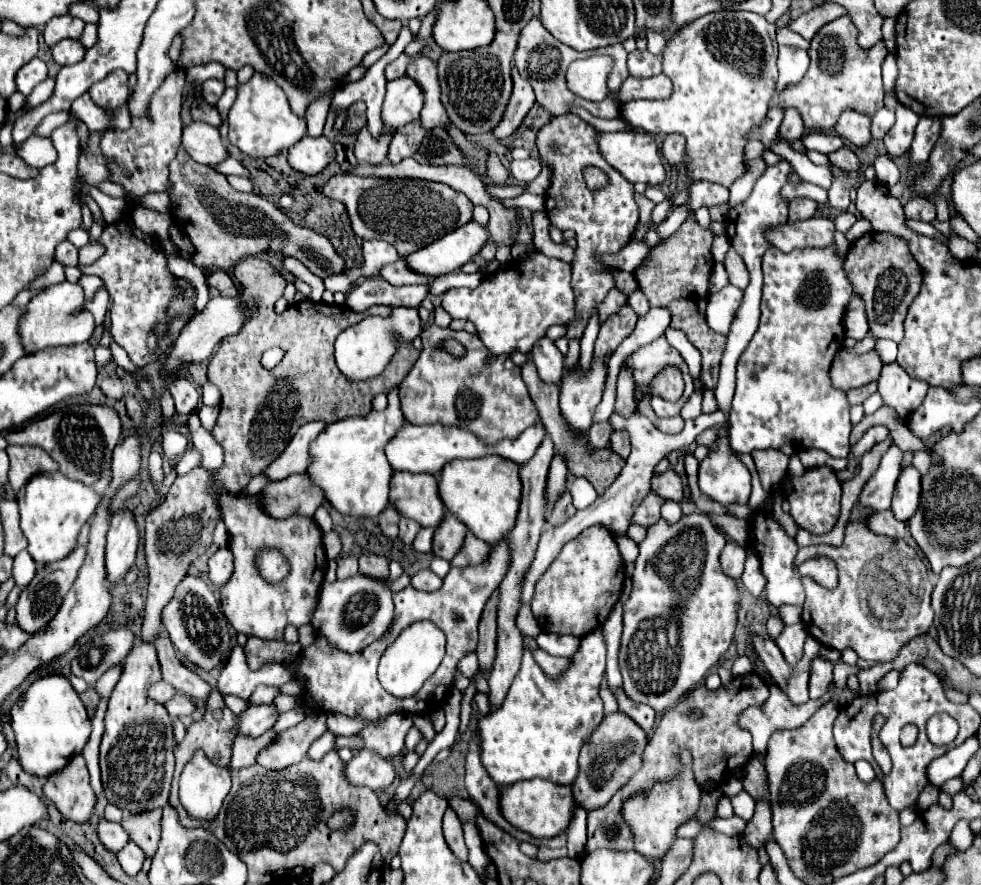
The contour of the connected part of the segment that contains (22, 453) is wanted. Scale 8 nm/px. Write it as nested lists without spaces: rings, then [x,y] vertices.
[[[8,446],[6,452],[10,456],[8,482],[16,494],[32,476],[56,470],[56,462],[40,446]]]

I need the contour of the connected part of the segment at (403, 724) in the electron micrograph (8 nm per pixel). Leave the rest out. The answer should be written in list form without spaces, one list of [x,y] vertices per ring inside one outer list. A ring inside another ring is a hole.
[[[390,714],[378,722],[368,724],[360,736],[368,750],[376,750],[382,756],[398,756],[404,750],[404,736],[412,728],[408,714]]]

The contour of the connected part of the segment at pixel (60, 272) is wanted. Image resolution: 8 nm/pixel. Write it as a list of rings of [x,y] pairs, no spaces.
[[[54,261],[51,266],[42,274],[38,276],[32,284],[30,284],[30,290],[38,290],[38,288],[46,288],[53,284],[58,284],[66,280],[63,266]]]

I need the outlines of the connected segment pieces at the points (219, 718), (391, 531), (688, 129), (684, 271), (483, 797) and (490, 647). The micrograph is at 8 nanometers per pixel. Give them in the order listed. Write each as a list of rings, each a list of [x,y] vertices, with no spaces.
[[[214,690],[208,700],[206,700],[206,714],[202,720],[190,724],[186,728],[186,736],[184,740],[174,748],[174,756],[176,756],[176,772],[174,772],[174,782],[172,782],[172,794],[170,794],[170,800],[178,800],[178,778],[180,778],[180,772],[184,768],[186,762],[192,760],[192,756],[196,754],[196,750],[202,750],[206,754],[206,758],[222,768],[228,768],[228,760],[230,760],[230,754],[232,754],[232,743],[236,738],[235,725],[237,717],[230,712],[230,708],[224,704],[224,696]]]
[[[388,506],[388,508],[378,516],[382,534],[384,534],[386,538],[396,538],[396,536],[398,536],[398,520],[400,520],[400,514],[396,512],[394,506]]]
[[[720,10],[720,12],[710,12],[706,16],[700,16],[700,20],[694,20],[692,24],[686,24],[684,28],[680,28],[678,32],[674,32],[670,36],[670,40],[666,42],[664,48],[664,60],[662,60],[662,74],[666,74],[672,80],[672,94],[670,98],[664,100],[632,100],[628,104],[622,106],[622,116],[634,126],[634,128],[642,128],[646,132],[680,132],[686,136],[686,174],[692,180],[710,180],[710,182],[718,182],[726,188],[730,188],[730,184],[740,178],[746,172],[746,162],[744,162],[744,146],[746,146],[746,132],[752,130],[754,126],[760,126],[762,120],[766,118],[768,112],[768,104],[770,98],[774,94],[774,86],[776,86],[776,78],[778,78],[778,70],[776,70],[776,52],[778,52],[778,44],[774,42],[776,38],[776,26],[766,22],[764,16],[760,14],[752,14],[752,12],[734,12],[734,10]]]
[[[690,212],[680,230],[676,230],[664,244],[656,246],[650,260],[636,270],[636,282],[650,304],[670,308],[672,312],[670,326],[682,330],[688,336],[688,340],[700,350],[702,380],[712,390],[716,388],[718,382],[720,356],[724,352],[726,336],[712,332],[712,328],[706,324],[704,318],[704,308],[708,302],[708,278],[714,264],[710,246],[712,246],[712,230],[702,228],[696,222],[694,212]]]
[[[476,730],[474,738],[468,744],[466,790],[472,796],[474,804],[482,810],[482,814],[488,820],[492,820],[494,824],[498,824],[502,830],[512,834],[516,840],[530,842],[534,846],[548,846],[548,848],[564,848],[566,846],[566,834],[560,834],[560,836],[554,836],[554,838],[546,838],[546,840],[538,840],[538,838],[532,838],[526,832],[514,828],[512,824],[508,824],[504,820],[504,816],[500,816],[500,788],[488,776],[488,772],[484,772],[484,764],[480,764],[480,736],[478,736],[478,730]]]
[[[498,590],[484,606],[480,626],[478,626],[476,654],[478,654],[480,668],[492,668],[492,662],[496,656],[496,606],[498,606]]]

